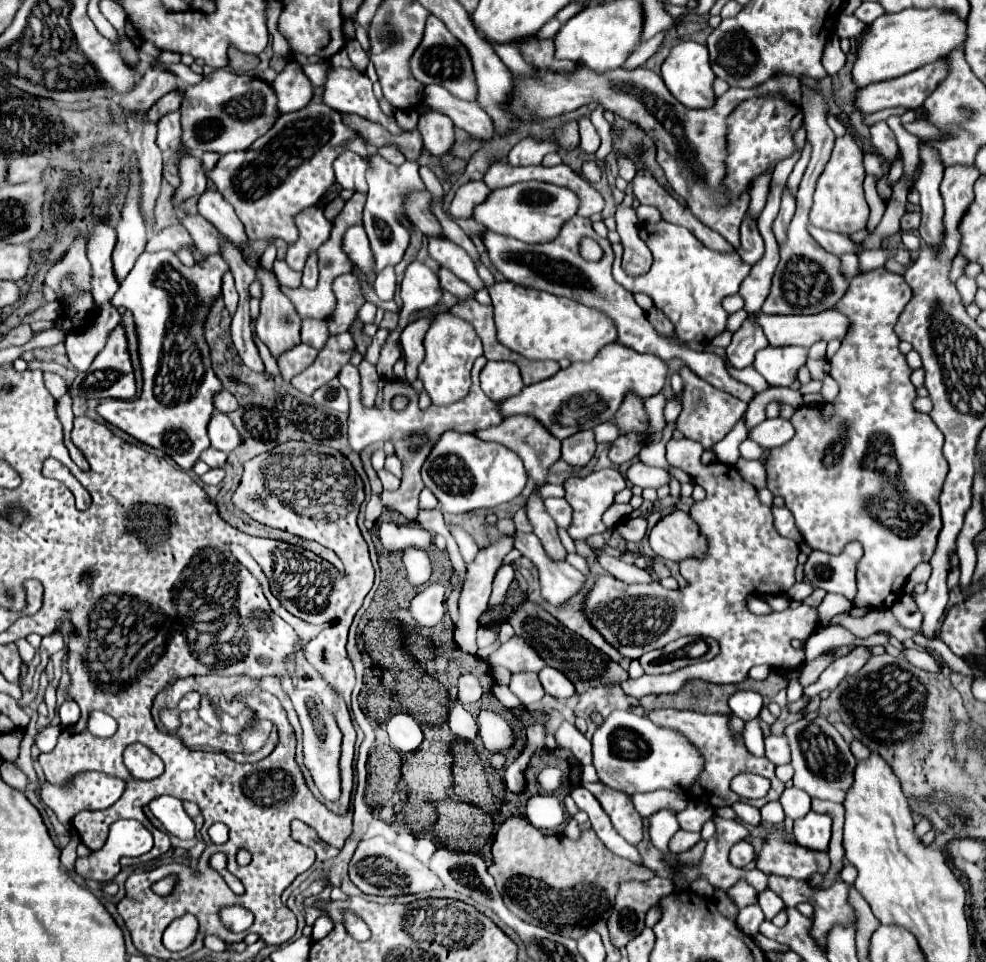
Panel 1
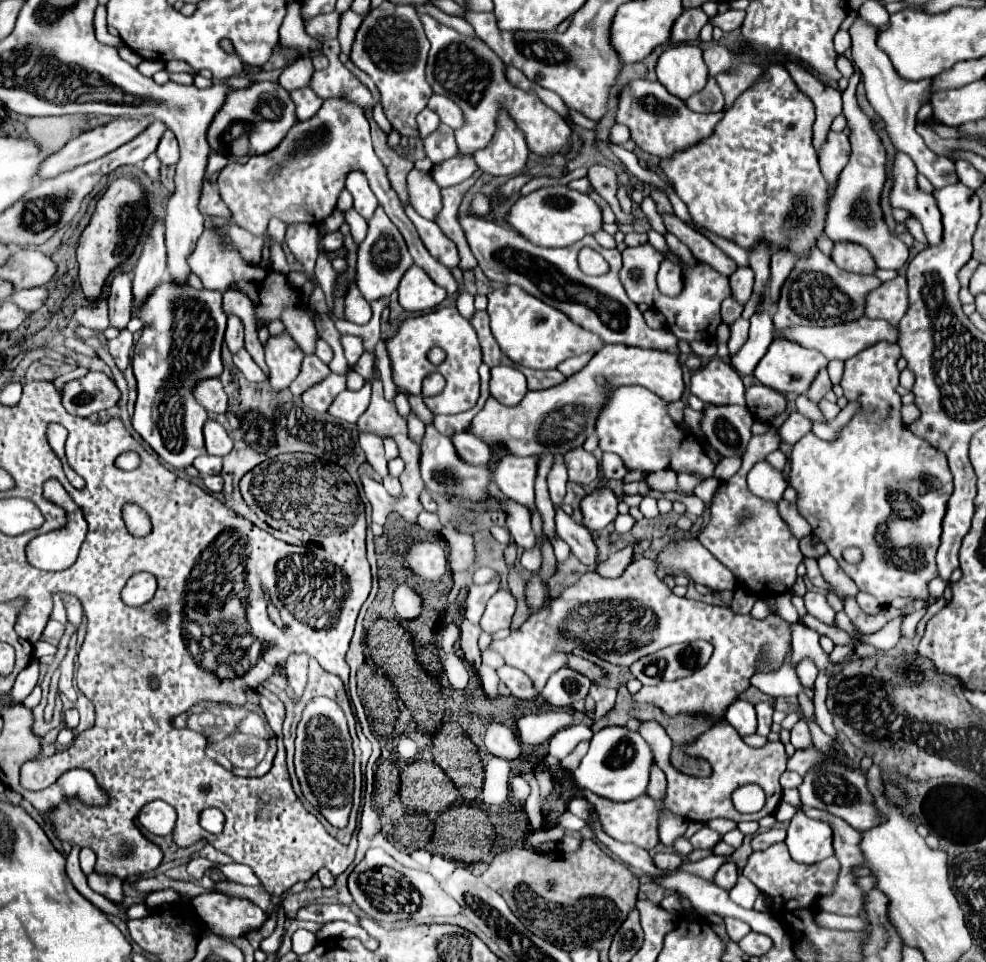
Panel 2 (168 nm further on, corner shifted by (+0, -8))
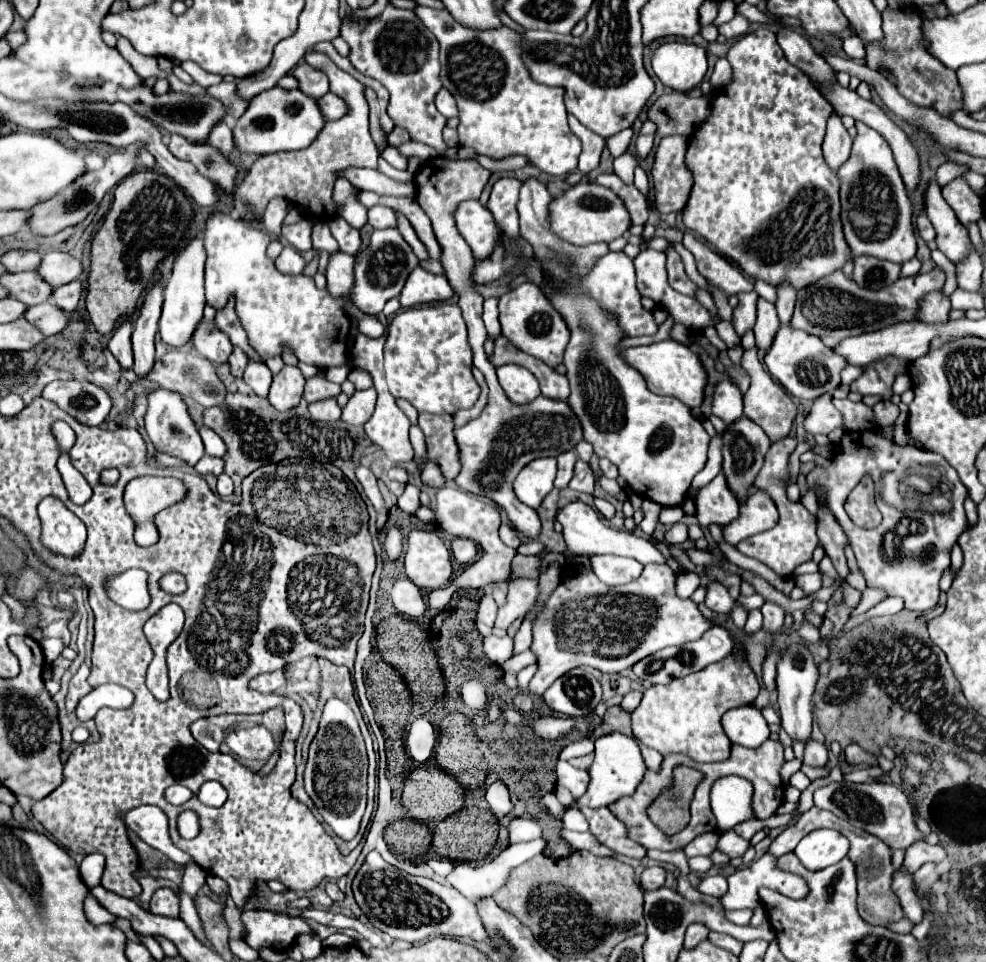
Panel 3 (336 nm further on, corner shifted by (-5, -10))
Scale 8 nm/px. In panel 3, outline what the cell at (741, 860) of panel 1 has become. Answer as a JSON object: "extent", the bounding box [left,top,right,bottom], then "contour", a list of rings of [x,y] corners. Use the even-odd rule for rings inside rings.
{"extent":[698,876,728,898],"contour":[[[706,876],[698,884],[698,892],[700,894],[714,896],[714,898],[722,898],[726,890],[728,890],[728,882],[726,882],[724,876]]]}

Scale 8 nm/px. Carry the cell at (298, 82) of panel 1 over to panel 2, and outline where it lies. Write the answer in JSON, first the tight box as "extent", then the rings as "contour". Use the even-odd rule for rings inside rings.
{"extent":[289,88,323,120],"contour":[[[297,88],[297,90],[291,90],[289,94],[291,94],[291,100],[295,102],[297,120],[309,120],[323,104],[323,100],[311,88]]]}

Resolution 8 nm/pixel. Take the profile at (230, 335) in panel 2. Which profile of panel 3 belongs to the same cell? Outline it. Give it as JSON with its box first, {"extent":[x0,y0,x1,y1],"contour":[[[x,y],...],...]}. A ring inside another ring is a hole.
{"extent":[228,348,248,378],"contour":[[[234,348],[232,356],[228,358],[228,364],[230,364],[230,372],[232,372],[232,376],[242,378],[244,368],[246,368],[246,364],[248,364],[248,358],[246,358],[246,354],[244,354],[240,348]]]}

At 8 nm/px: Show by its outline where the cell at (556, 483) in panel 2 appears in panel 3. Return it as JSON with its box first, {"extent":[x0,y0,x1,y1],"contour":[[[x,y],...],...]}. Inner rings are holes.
{"extent":[554,450,576,490],"contour":[[[568,450],[568,452],[558,456],[558,476],[556,476],[556,482],[554,482],[554,486],[558,490],[564,490],[568,486],[568,482],[572,480],[574,464],[576,464],[576,452],[574,450]]]}

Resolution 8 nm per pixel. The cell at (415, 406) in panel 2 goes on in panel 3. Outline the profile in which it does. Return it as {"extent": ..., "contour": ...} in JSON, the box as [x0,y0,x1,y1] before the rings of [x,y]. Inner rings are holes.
{"extent":[418,412,460,480],"contour":[[[422,412],[418,416],[418,426],[426,436],[428,460],[440,464],[440,470],[444,470],[446,480],[454,480],[460,472],[460,462],[458,462],[458,446],[452,434],[454,430],[452,416],[448,416],[446,424],[446,416]]]}

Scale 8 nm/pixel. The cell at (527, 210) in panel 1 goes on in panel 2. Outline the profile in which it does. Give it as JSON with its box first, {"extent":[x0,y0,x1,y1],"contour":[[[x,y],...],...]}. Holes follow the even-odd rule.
{"extent":[505,186,601,248],"contour":[[[551,186],[517,198],[507,210],[505,222],[511,226],[511,230],[537,246],[561,248],[575,244],[585,234],[595,234],[597,230],[601,230],[601,210],[587,194],[581,194],[567,186]]]}

